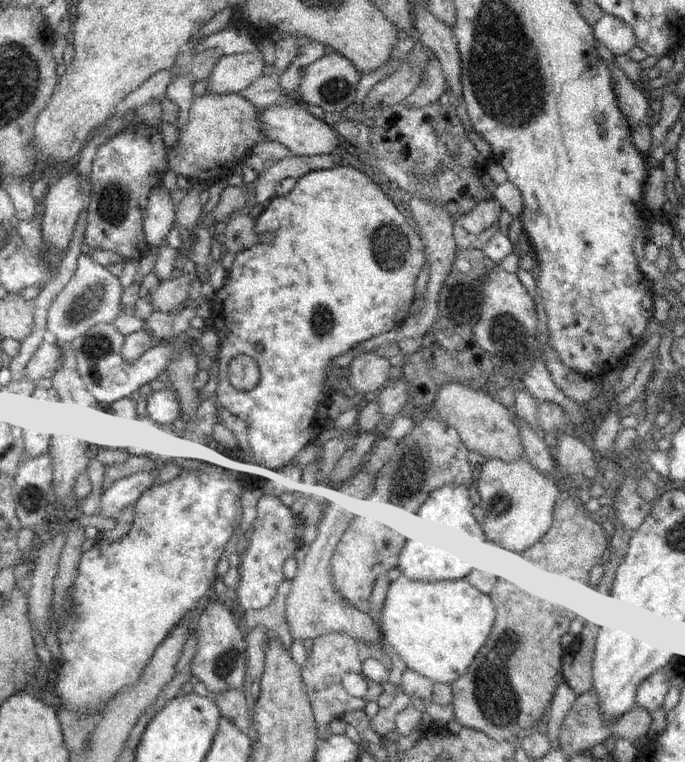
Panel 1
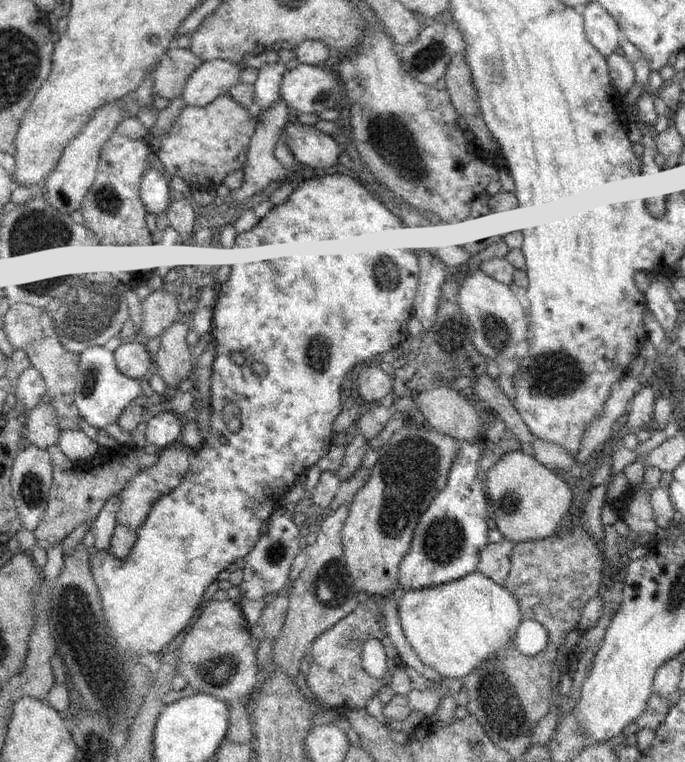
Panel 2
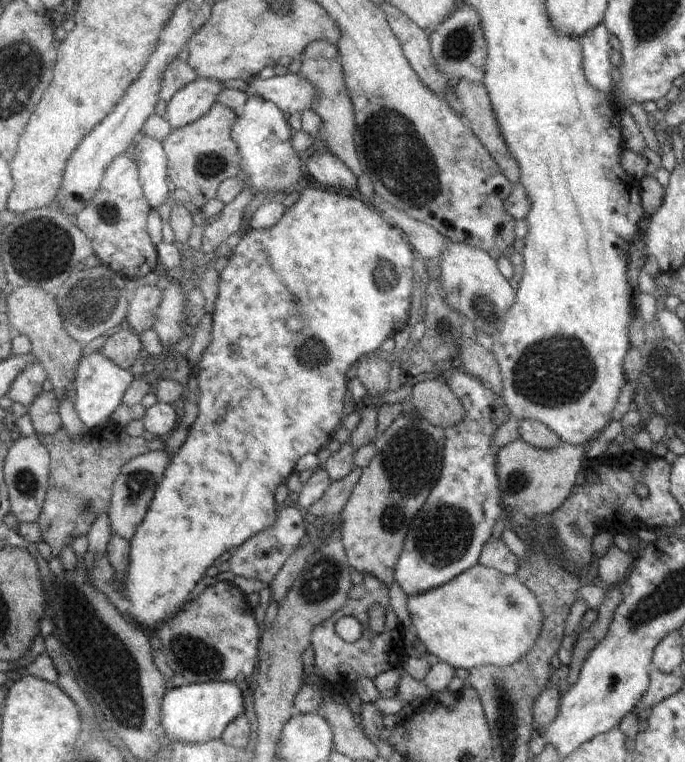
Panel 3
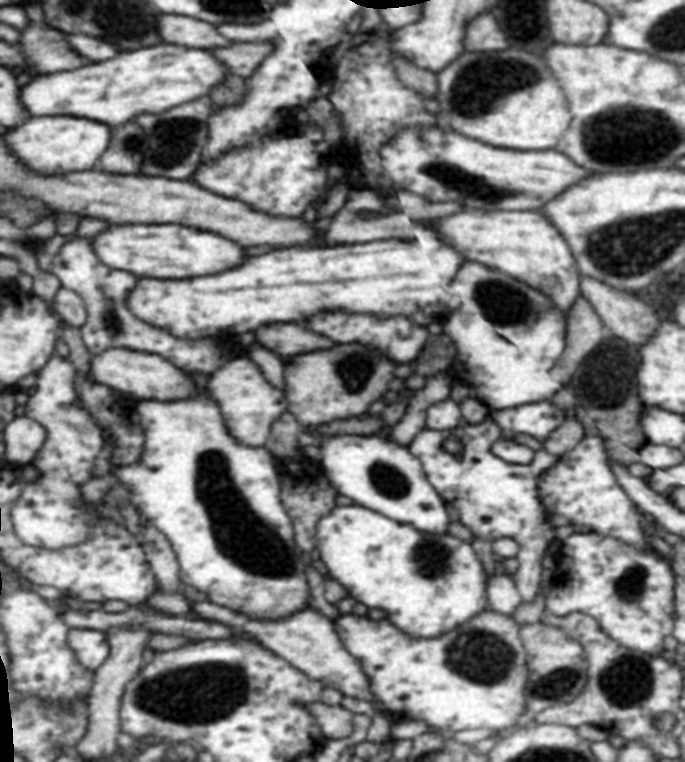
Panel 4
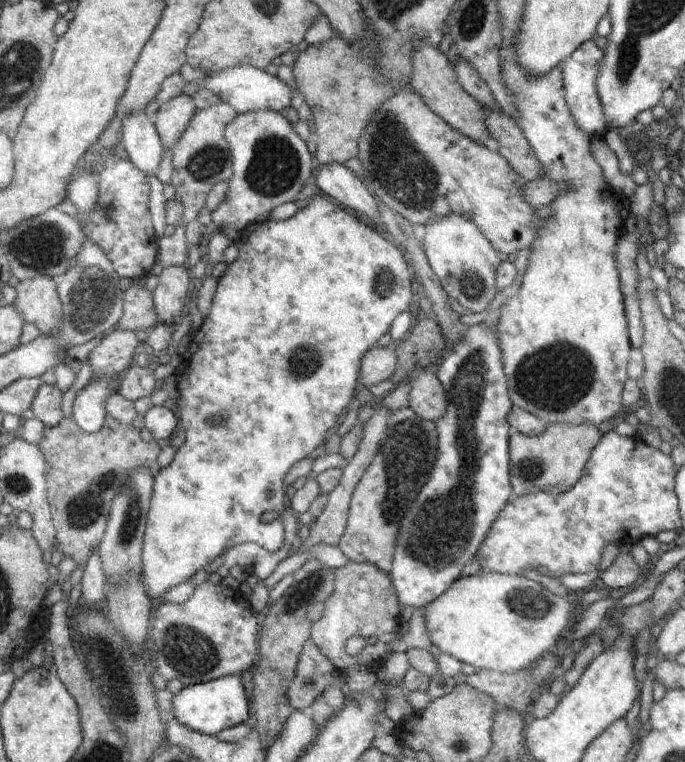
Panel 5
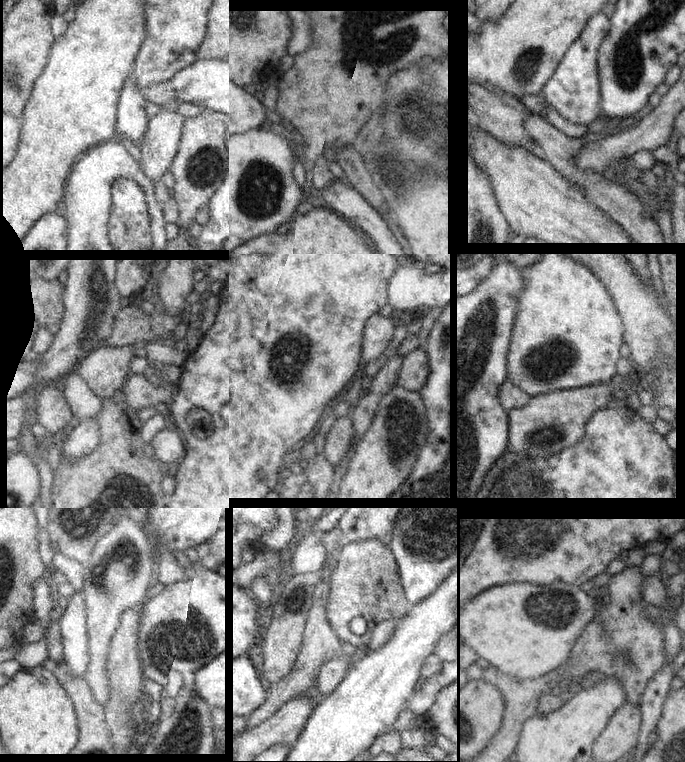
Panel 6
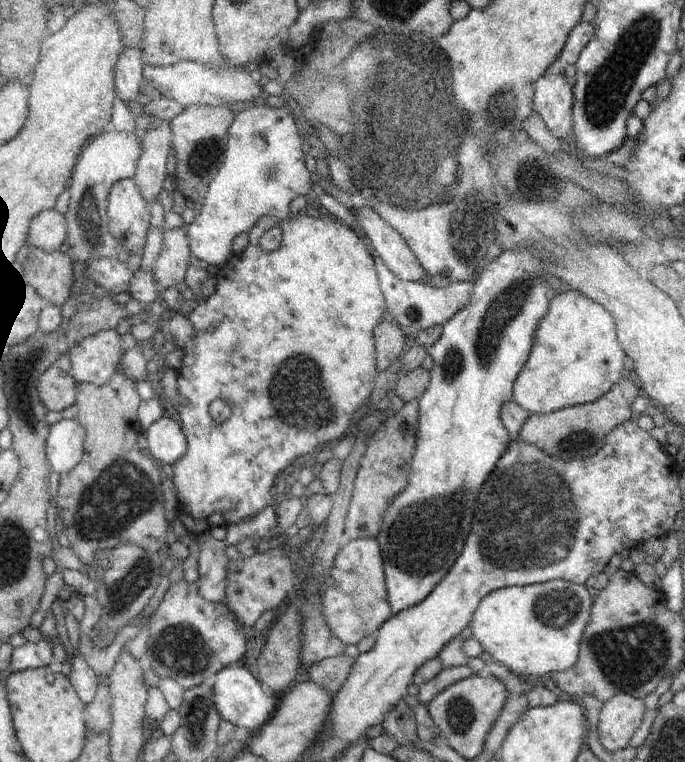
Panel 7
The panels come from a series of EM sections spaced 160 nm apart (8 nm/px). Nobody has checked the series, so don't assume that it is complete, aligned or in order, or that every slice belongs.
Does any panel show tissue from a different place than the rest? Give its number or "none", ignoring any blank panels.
4

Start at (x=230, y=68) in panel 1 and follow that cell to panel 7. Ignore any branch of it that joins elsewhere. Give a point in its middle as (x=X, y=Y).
(x=150, y=176)

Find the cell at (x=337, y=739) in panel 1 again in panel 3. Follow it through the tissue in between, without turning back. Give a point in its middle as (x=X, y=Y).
(x=308, y=739)

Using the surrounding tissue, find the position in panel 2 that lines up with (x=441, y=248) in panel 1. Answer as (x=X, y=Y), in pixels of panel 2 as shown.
(x=439, y=266)

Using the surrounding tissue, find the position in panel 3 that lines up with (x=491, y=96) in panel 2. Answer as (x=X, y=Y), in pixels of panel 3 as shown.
(x=493, y=107)

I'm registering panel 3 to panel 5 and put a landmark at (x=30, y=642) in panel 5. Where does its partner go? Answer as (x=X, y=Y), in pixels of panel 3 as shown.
(x=30, y=642)

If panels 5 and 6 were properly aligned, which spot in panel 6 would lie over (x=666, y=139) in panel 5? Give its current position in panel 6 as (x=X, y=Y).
(x=680, y=118)

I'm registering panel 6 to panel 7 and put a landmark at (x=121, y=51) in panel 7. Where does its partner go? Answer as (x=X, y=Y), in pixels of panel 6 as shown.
(x=121, y=56)

